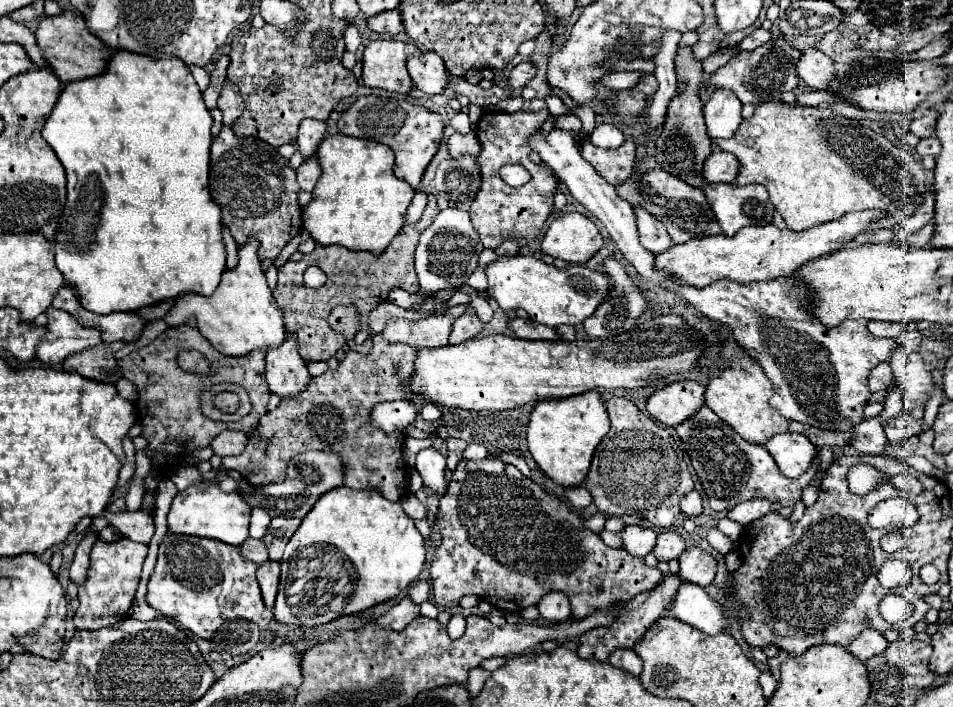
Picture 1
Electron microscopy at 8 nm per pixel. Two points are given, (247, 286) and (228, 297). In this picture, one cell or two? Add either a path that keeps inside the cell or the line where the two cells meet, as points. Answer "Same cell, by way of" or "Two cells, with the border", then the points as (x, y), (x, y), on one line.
Same cell, by way of (238, 290)

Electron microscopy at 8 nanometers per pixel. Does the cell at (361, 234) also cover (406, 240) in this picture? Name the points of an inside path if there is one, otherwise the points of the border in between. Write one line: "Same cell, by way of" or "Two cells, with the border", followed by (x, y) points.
Two cells, with the border (317, 245), (325, 247), (338, 245), (356, 252), (370, 252), (370, 254), (378, 257), (386, 250), (388, 244), (400, 233), (400, 230), (405, 225)

